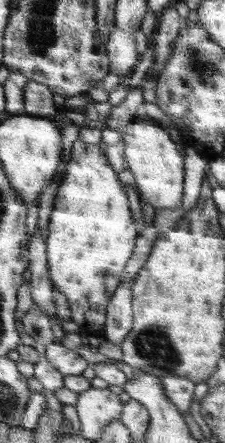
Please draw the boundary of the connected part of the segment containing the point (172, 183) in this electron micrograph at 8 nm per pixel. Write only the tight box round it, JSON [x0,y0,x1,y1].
[123,121,184,210]

